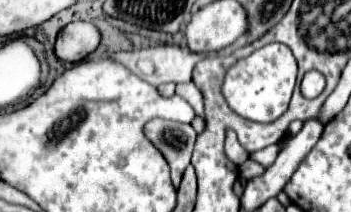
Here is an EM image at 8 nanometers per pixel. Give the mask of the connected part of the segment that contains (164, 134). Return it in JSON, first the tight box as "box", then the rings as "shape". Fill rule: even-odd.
{"box":[144,119,196,187],"shape":[[[152,119],[146,123],[144,133],[168,161],[172,169],[172,183],[178,187],[186,167],[190,165],[194,141],[196,141],[194,127],[186,123]]]}

